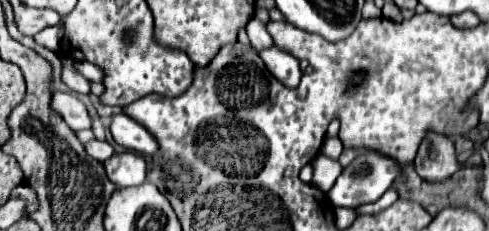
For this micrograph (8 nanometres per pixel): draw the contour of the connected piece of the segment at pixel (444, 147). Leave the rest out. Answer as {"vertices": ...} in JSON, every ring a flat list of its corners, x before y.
{"vertices":[[428,132,420,142,418,154,414,158,414,168,418,176,428,182,442,182,458,172,462,164,458,162,454,142,448,136]]}

